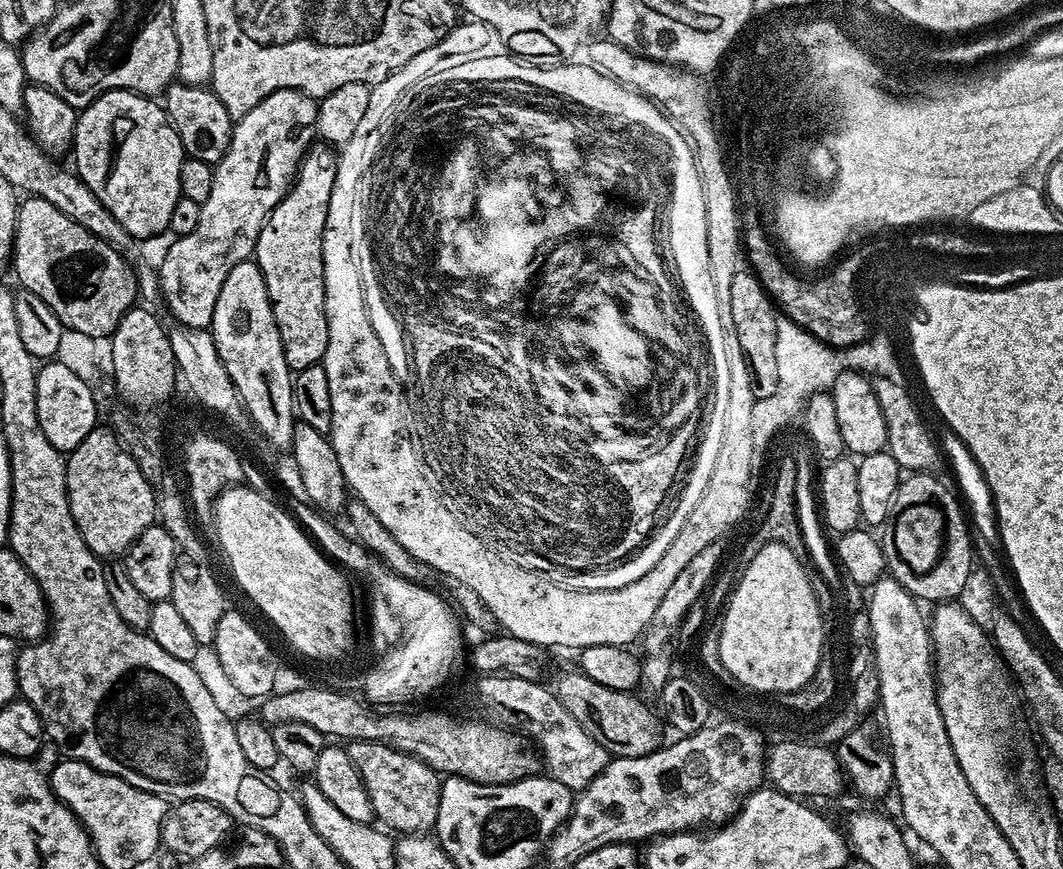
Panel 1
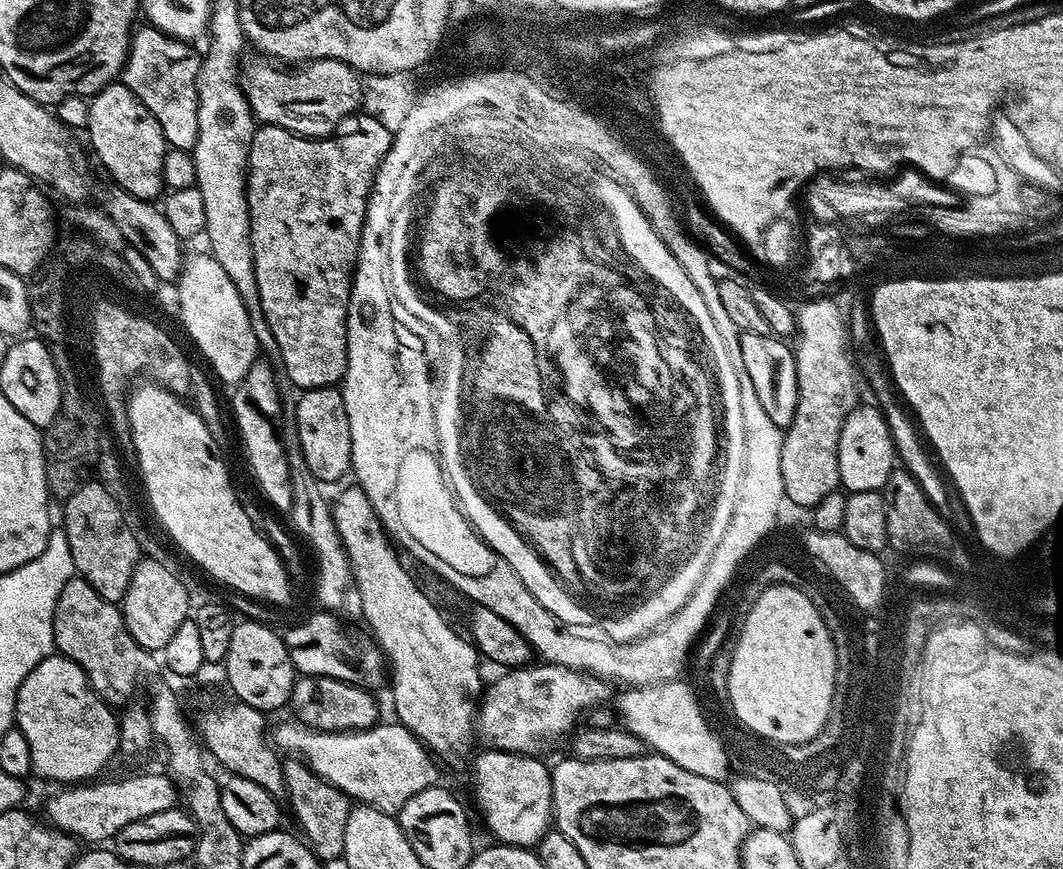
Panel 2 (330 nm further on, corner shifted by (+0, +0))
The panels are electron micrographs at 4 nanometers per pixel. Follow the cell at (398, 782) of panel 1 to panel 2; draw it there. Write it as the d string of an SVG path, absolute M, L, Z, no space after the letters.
M297 675L292 684L290 701L291 715L307 728L319 732L360 732L363 728L373 728L381 719L380 704L371 696L367 687L358 684L348 684L345 680L335 680L325 676Z

